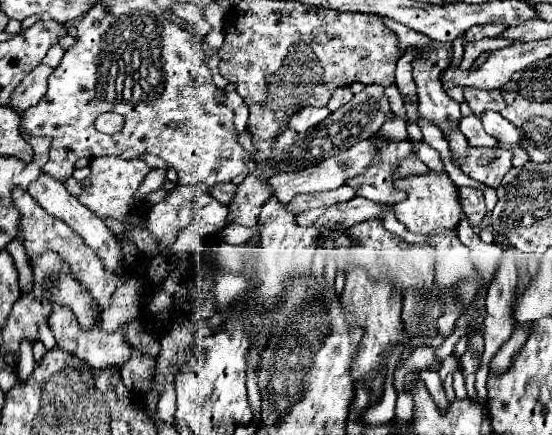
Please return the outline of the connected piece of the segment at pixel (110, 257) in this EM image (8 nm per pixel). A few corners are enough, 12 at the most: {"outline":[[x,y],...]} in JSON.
{"outline":[[42,174],[28,192],[64,220],[116,272],[122,252],[114,234],[66,190]]}

